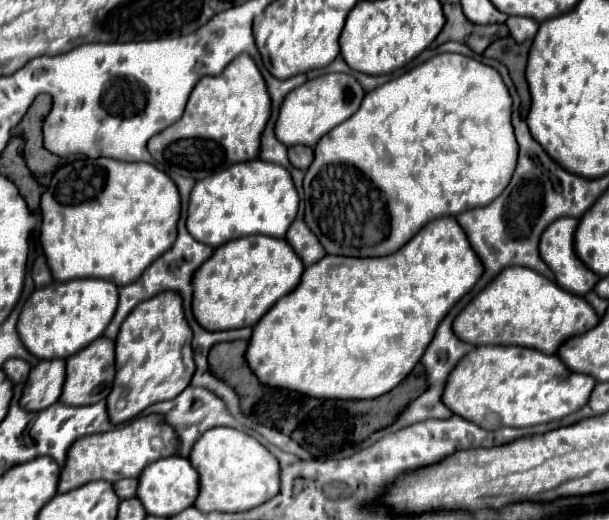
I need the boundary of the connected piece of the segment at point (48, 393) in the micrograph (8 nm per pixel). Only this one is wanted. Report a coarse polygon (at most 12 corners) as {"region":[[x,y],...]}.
{"region":[[65,359],[39,361],[19,405],[41,411],[59,401]]}

